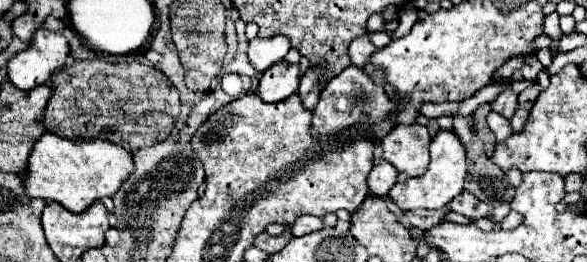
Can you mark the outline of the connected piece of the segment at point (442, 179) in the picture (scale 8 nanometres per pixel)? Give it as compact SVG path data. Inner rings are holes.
M438 130L430 142L430 164L426 174L418 178L408 178L406 182L396 182L388 196L402 208L444 208L454 196L464 190L466 178L466 150L454 130Z

